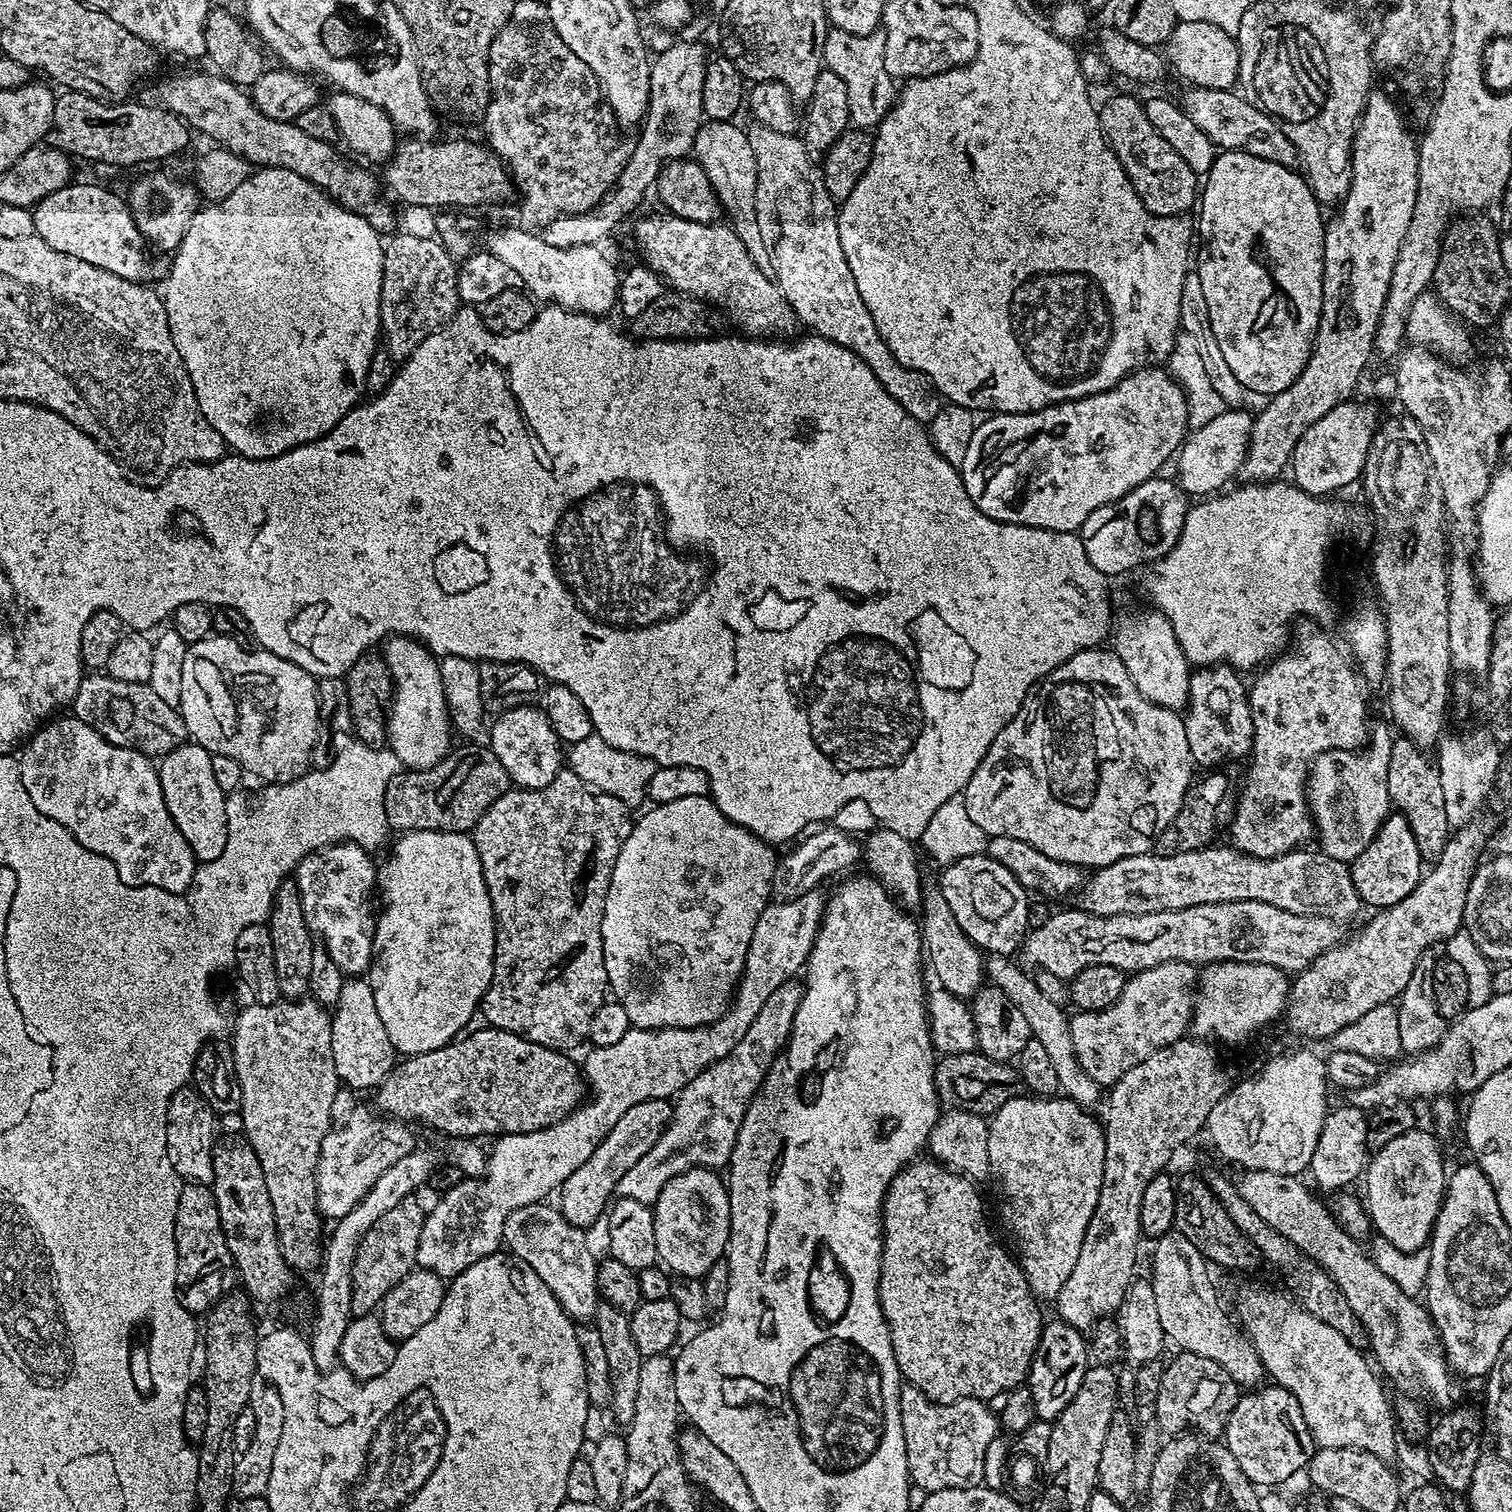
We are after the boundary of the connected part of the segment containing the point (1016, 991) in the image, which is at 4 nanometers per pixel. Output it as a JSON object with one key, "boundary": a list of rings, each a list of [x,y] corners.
{"boundary":[[[989,955],[986,960],[986,976],[995,987],[1001,988],[1018,1010],[1026,1017],[1026,1024],[1032,1031],[1032,1039],[1042,1042],[1042,1045],[1050,1053],[1050,1062],[1054,1062],[1054,1071],[1058,1073],[1063,1095],[1069,1100],[1076,1101],[1077,1104],[1093,1106],[1092,1104],[1101,1103],[1102,1086],[1090,1078],[1082,1070],[1078,1058],[1074,1054],[1074,1038],[1070,1034],[1070,1016],[1063,1007],[1054,1005],[1038,990],[1033,977],[1024,973],[1025,969],[1019,963],[1015,964],[1012,956]]]}

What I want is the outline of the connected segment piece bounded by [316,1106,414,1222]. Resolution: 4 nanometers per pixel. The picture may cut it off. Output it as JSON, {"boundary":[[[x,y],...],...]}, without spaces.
{"boundary":[[[364,1106],[357,1107],[356,1113],[354,1113],[350,1122],[341,1129],[329,1131],[328,1137],[320,1144],[320,1161],[316,1164],[316,1205],[320,1207],[320,1215],[325,1221],[335,1222],[341,1220],[346,1214],[350,1214],[350,1210],[354,1210],[354,1206],[358,1206],[358,1202],[372,1189],[374,1182],[378,1182],[378,1178],[382,1174],[386,1174],[386,1170],[390,1170],[390,1166],[394,1166],[394,1162],[406,1158],[406,1154],[410,1154],[413,1150],[414,1141],[408,1136],[400,1136],[400,1128],[402,1128],[401,1121],[391,1116],[385,1116],[379,1111],[371,1111],[367,1112]]]}

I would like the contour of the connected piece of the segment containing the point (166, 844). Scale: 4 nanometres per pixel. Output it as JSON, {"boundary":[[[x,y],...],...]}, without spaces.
{"boundary":[[[65,714],[61,720],[55,720],[45,723],[23,745],[18,756],[18,783],[26,786],[30,802],[34,802],[46,818],[54,818],[54,822],[70,830],[86,850],[110,858],[114,870],[118,870],[118,878],[122,878],[126,886],[154,886],[167,892],[187,893],[195,881],[198,861],[166,808],[157,765],[138,750],[106,742],[98,730],[86,726],[77,716]]]}

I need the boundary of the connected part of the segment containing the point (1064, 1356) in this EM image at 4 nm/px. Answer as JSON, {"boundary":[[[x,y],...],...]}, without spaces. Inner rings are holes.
{"boundary":[[[1052,1318],[1040,1332],[1040,1345],[1032,1359],[1032,1369],[1028,1372],[1026,1387],[1034,1398],[1034,1410],[1041,1421],[1054,1421],[1070,1406],[1082,1378],[1090,1367],[1090,1344],[1085,1333],[1078,1331],[1065,1320]]]}

